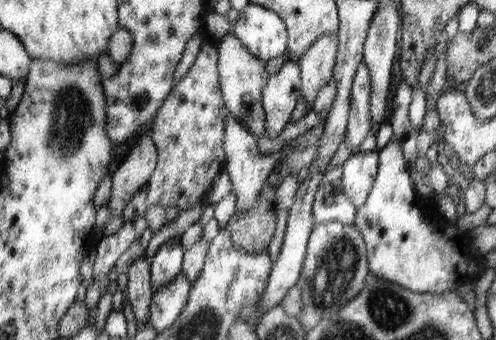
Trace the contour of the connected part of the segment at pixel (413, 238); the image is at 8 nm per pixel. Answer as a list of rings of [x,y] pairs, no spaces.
[[[395,137],[378,151],[378,158],[380,164],[374,186],[353,222],[367,247],[369,272],[420,294],[455,292],[460,286],[473,283],[476,275],[472,275],[467,267],[479,255],[471,250],[467,232],[432,216],[432,212],[426,216],[420,206],[414,206],[418,196],[410,180],[407,158]]]

